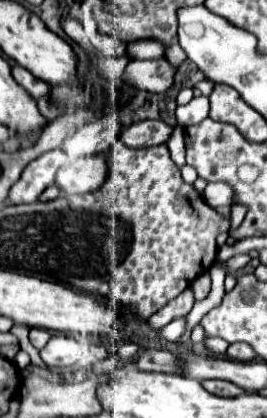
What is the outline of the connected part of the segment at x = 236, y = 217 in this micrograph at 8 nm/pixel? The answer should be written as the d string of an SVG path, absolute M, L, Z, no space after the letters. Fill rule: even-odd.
M234 205L231 207L231 227L229 233L234 231L241 225L246 211L247 209L246 207L244 207L244 205Z

